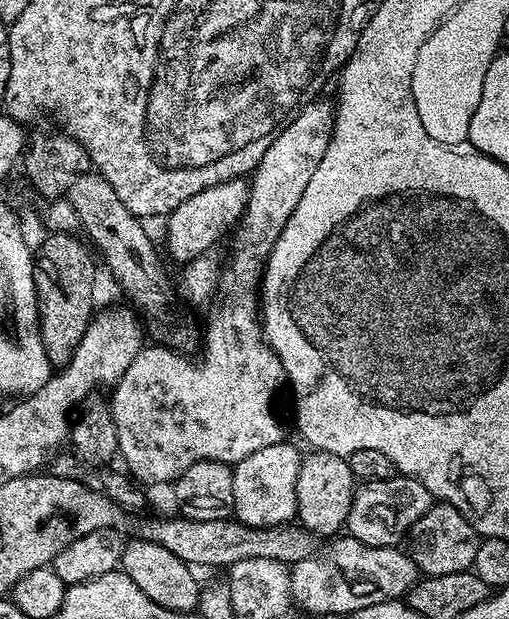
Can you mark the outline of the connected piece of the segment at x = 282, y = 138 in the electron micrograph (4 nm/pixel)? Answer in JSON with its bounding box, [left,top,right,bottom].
[110,100,335,483]

